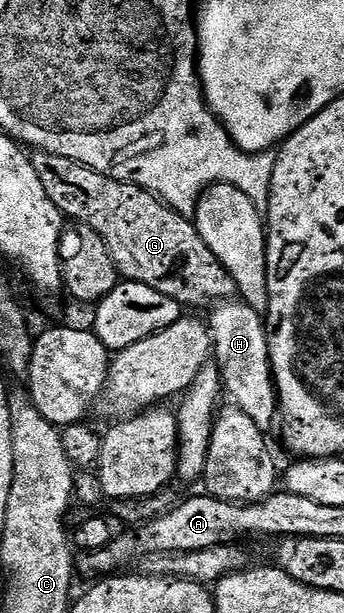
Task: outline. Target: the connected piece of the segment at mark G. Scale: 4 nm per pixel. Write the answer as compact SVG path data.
M35 150L30 159L49 200L72 223L93 228L105 240L126 281L149 284L149 288L165 292L183 308L210 307L236 297L233 276L213 256L209 244L201 240L194 221L171 209L158 194L105 176L77 160L69 160L69 156Z

